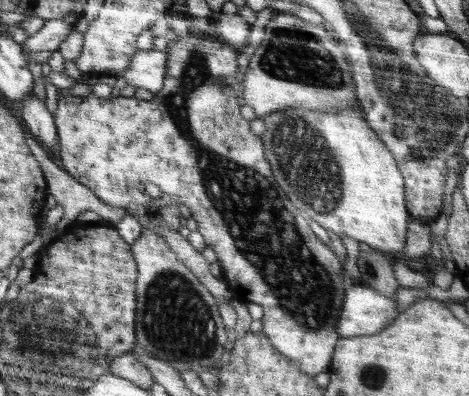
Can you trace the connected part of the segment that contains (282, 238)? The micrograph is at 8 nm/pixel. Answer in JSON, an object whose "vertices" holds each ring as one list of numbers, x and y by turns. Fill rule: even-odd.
{"vertices":[[189,28,189,36,180,38,170,35,169,48,165,50,167,54,167,67,164,77,163,87,155,93,152,100,140,100,137,96,129,96,118,98,100,98,95,95,87,97,74,96,70,98,69,91,58,90,58,106,54,115,54,122,57,130,57,137,60,147,61,161,65,166,66,172,72,175,79,183,85,185,95,196,105,203,125,208,128,213,137,215,156,215,157,212,165,206,183,205,191,212,192,218,197,221,198,231,203,235,207,246,211,247,217,254,218,262,223,268,223,281,229,286,230,298,237,299,241,303,257,303,263,307,262,317,262,332,269,338,271,345,281,355,285,355,290,359,295,360,300,364,300,369,309,374,316,376,318,373,327,371,331,358,334,354,337,340,340,337,336,332,337,316,340,314,341,303,343,303,343,269,341,263,337,261,331,253,331,249,327,249,327,245,323,245,313,231,309,229,309,225,305,223,303,215,291,205,289,199,285,199,285,191,277,185,272,169,265,159,265,151,261,147,261,139,251,132,249,128,250,121,245,120,239,111,240,102,229,90,229,82,234,80,237,73,239,51,235,51,228,44,223,42,215,42,211,40,203,40,199,37,193,28],[145,184,155,184,161,190,161,196,158,199,148,195,145,190]]}

